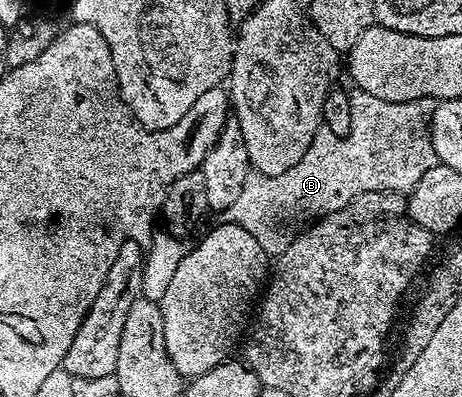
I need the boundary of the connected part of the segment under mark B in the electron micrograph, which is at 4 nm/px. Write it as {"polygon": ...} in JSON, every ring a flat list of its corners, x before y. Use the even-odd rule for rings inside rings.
{"polygon":[[382,100,365,102,369,104,356,105,353,117,351,118,351,130,346,136,337,136,334,132,322,130,311,142,307,154,291,166,283,174,274,176,263,176,250,174,243,186,239,199,235,206,231,206,227,213,232,223,243,226,247,234,252,234,255,242,263,246,265,255,276,258,281,255,287,246,297,237,297,233,314,220,347,206,359,194,364,192,400,192,408,194,414,186,431,170,437,163,437,155,433,149,433,139,429,137,429,120,427,112,424,112,420,103,412,104,388,104]]}

